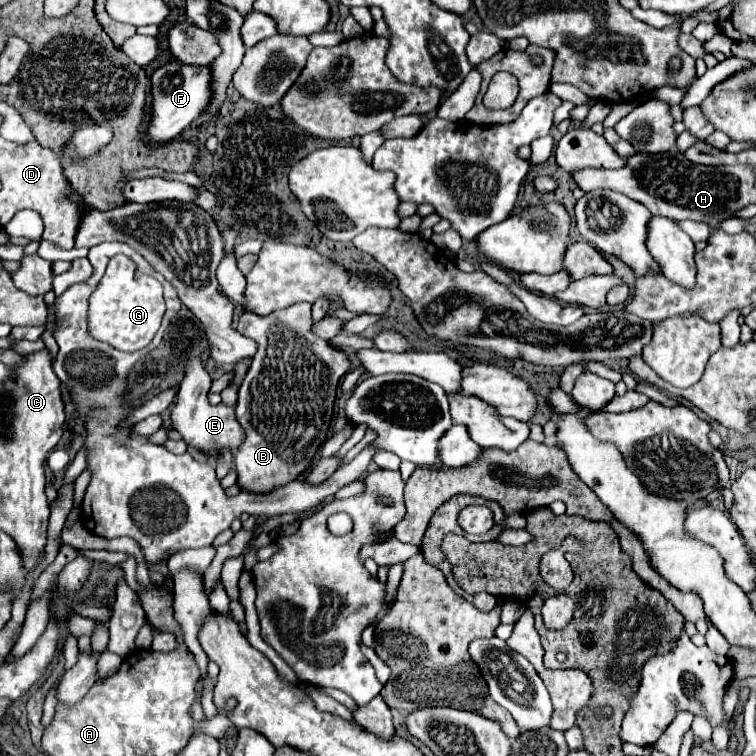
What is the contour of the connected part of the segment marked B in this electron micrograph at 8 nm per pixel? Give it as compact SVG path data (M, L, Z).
M296 303L288 309L270 313L268 317L260 317L250 311L244 311L238 317L236 329L258 343L258 353L240 385L236 403L236 417L246 431L246 441L234 453L238 487L242 491L268 493L298 479L308 471L314 455L326 441L326 433L334 413L338 381L352 369L352 361L342 349L330 345L326 339L316 337L316 333L312 333L310 307L310 303Z

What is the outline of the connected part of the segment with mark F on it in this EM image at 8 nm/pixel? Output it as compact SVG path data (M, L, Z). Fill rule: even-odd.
M166 63L152 75L152 119L148 125L148 139L152 145L172 141L182 133L184 127L188 127L194 119L198 119L212 101L212 69L210 67L196 67L196 65L184 65L184 63Z

